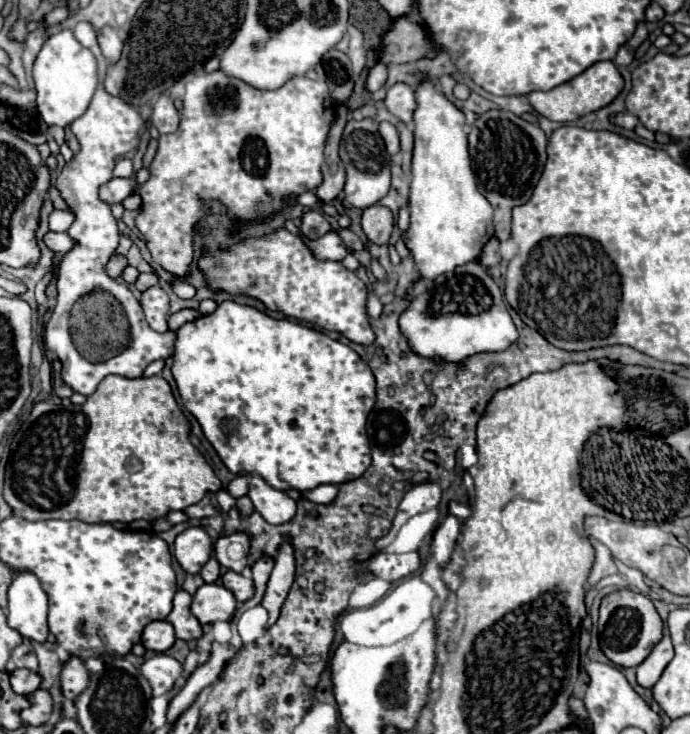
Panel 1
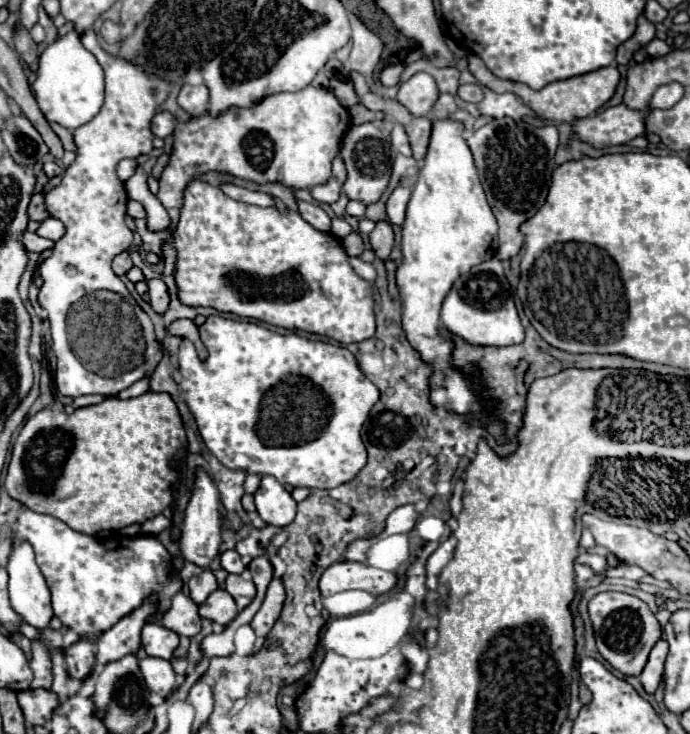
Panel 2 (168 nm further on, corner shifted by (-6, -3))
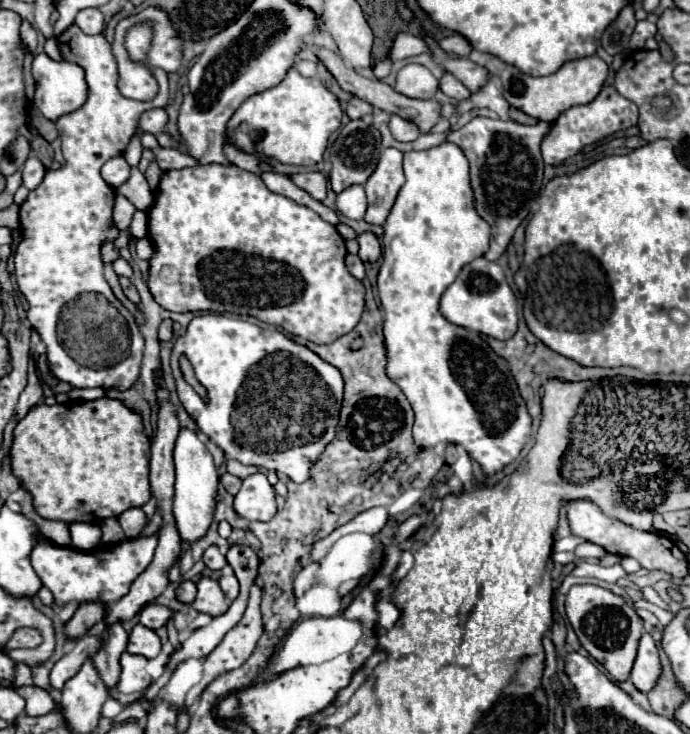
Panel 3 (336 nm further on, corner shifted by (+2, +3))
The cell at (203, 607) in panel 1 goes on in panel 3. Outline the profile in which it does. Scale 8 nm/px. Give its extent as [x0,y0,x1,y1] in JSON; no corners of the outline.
[192,577,230,617]

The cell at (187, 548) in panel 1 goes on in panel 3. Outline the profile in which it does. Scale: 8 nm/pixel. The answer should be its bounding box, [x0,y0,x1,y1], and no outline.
[174,429,218,543]

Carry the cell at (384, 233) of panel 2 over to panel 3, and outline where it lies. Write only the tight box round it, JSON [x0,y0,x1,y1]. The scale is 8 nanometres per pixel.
[358,231,382,261]

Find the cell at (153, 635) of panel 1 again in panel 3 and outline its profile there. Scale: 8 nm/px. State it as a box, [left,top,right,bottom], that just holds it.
[128,623,162,659]

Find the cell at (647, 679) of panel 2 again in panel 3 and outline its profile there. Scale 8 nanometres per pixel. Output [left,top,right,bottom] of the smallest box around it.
[630,633,660,693]

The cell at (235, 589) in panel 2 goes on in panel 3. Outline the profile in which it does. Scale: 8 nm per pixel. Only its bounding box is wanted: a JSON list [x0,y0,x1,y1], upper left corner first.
[218,575,240,601]

